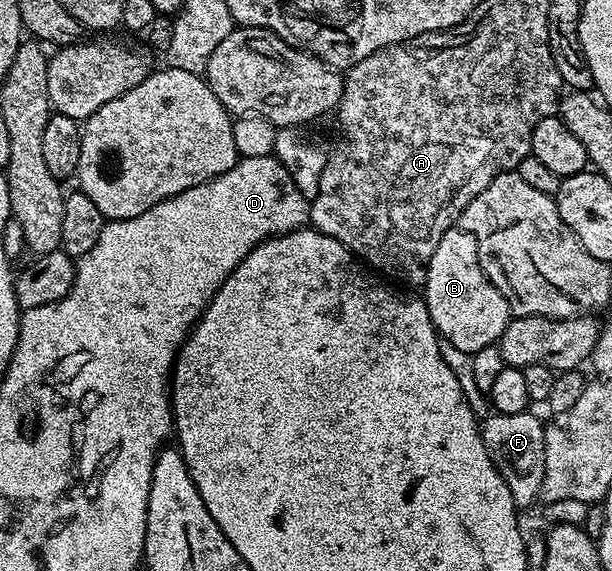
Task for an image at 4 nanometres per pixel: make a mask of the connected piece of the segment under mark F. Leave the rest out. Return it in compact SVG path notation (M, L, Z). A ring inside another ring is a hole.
M530 412L517 415L500 413L486 418L481 425L489 459L493 459L501 479L505 479L516 506L519 507L540 500L545 475L545 425L531 416Z

